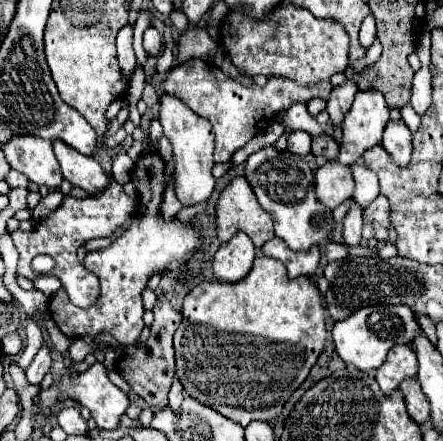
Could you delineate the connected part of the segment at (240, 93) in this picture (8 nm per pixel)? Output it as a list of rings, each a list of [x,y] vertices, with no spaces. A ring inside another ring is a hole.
[[[190,59],[182,65],[172,67],[172,71],[164,81],[164,87],[166,87],[166,93],[172,93],[184,99],[194,113],[198,113],[200,117],[206,117],[212,123],[212,131],[216,137],[214,163],[230,161],[232,153],[244,147],[256,133],[264,131],[280,111],[290,109],[294,103],[308,103],[310,99],[316,99],[316,97],[328,101],[332,91],[330,81],[318,81],[314,85],[304,87],[280,75],[270,75],[264,87],[242,85],[240,81],[228,77],[222,69],[201,59]]]

